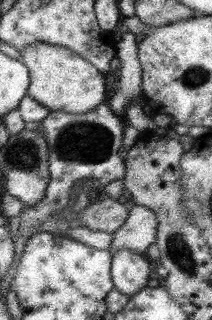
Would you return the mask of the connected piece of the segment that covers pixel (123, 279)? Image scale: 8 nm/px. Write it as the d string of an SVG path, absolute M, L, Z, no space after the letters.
M129 248L115 250L110 270L113 288L129 297L146 287L148 279L153 276L150 259L145 254Z

